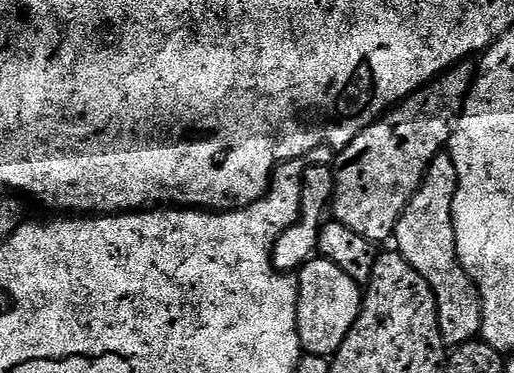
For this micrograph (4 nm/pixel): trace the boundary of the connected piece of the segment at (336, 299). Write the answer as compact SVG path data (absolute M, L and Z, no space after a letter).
M320 257L309 259L299 274L297 281L297 328L301 338L301 350L307 355L332 357L343 345L347 333L355 325L361 312L363 287L347 277L339 265Z

